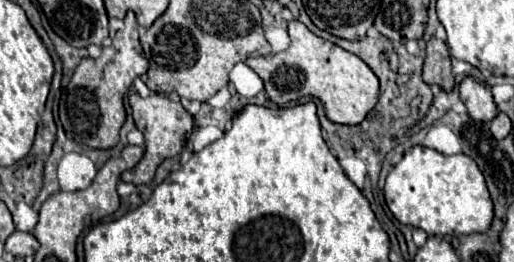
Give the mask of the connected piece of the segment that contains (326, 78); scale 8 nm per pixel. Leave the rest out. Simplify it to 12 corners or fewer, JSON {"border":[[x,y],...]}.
{"border":[[289,22],[291,46],[249,56],[269,100],[363,122],[379,80],[359,56]]}

